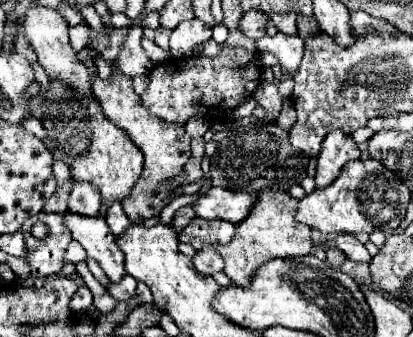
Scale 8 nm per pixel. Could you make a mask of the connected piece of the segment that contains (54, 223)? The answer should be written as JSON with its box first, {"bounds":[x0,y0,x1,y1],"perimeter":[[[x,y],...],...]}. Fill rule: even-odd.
{"bounds":[22,212,72,278],"perimeter":[[[38,212],[36,216],[26,220],[26,224],[22,226],[22,234],[24,234],[26,248],[28,248],[24,258],[30,266],[30,276],[42,278],[42,276],[60,272],[64,250],[72,240],[68,228],[64,226],[64,214],[62,212]],[[36,222],[44,222],[50,228],[50,234],[44,240],[38,240],[30,234],[30,228]]]}

